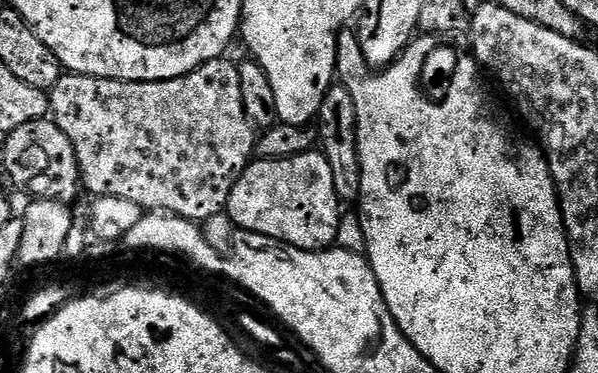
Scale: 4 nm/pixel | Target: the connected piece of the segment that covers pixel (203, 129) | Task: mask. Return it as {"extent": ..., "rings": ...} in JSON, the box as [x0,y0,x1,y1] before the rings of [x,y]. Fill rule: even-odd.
{"extent":[48,59,252,223],"rings":[[[227,59],[209,61],[207,65],[201,65],[196,71],[192,71],[183,77],[168,79],[167,81],[109,81],[99,77],[89,77],[79,73],[67,72],[56,82],[54,88],[48,93],[50,98],[50,113],[52,120],[58,124],[60,131],[68,135],[68,143],[76,151],[78,168],[81,171],[84,187],[94,193],[95,198],[104,196],[120,197],[130,200],[146,211],[159,211],[173,216],[180,216],[195,223],[219,215],[225,210],[228,195],[234,186],[234,181],[246,169],[247,165],[220,165],[220,149],[232,149],[232,137],[246,137],[248,124],[252,120],[251,114],[246,113],[246,101],[242,98],[242,77],[238,69]]]}

